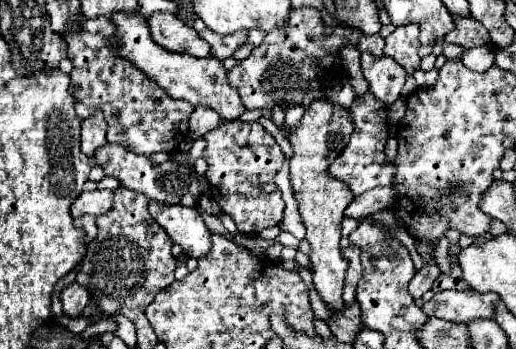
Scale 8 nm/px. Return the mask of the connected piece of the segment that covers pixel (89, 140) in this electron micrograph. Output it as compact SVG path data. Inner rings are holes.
M93 112L87 120L83 120L81 152L93 158L93 152L107 142L105 134L107 134L107 122L103 120L103 112Z

